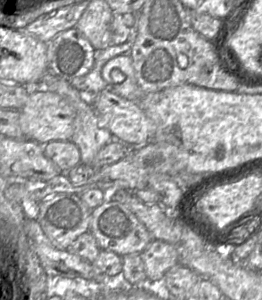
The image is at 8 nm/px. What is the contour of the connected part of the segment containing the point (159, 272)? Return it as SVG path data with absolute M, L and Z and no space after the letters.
M153 240L140 255L150 280L164 278L166 272L180 262L178 246L162 240Z

